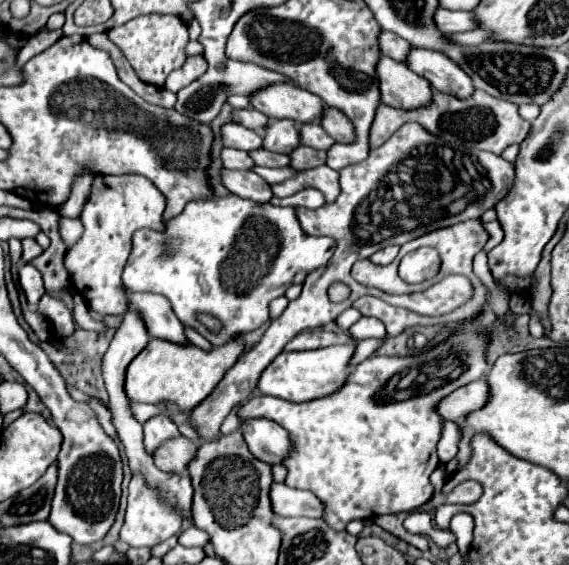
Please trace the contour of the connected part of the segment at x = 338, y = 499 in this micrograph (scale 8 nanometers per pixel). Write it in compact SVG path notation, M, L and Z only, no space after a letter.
M485 310L485 314L479 318L465 322L465 326L447 342L419 356L367 358L355 368L355 374L349 374L347 384L331 396L303 404L287 402L275 396L253 396L239 406L237 416L239 420L275 420L291 432L295 448L283 462L289 470L285 482L293 488L315 492L315 496L319 496L325 506L323 518L333 530L345 530L345 524L355 518L371 520L379 514L413 512L433 498L429 474L439 466L437 442L441 440L443 430L443 418L437 414L437 404L453 390L485 376L489 364L485 360L487 338L483 336L483 330L491 330L491 326L497 322L499 320L493 316L493 312Z

